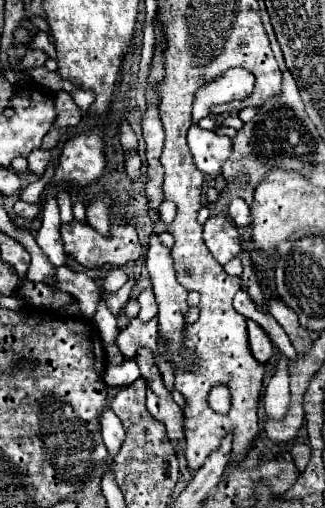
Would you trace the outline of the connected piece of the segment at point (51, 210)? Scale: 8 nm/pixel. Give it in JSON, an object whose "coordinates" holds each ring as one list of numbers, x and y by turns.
{"coordinates":[[47,196,41,206,41,228,37,232,37,244,51,258,53,266,65,266,65,262,67,262,59,226,61,226,61,220,59,220,57,200,55,200,55,196]]}

